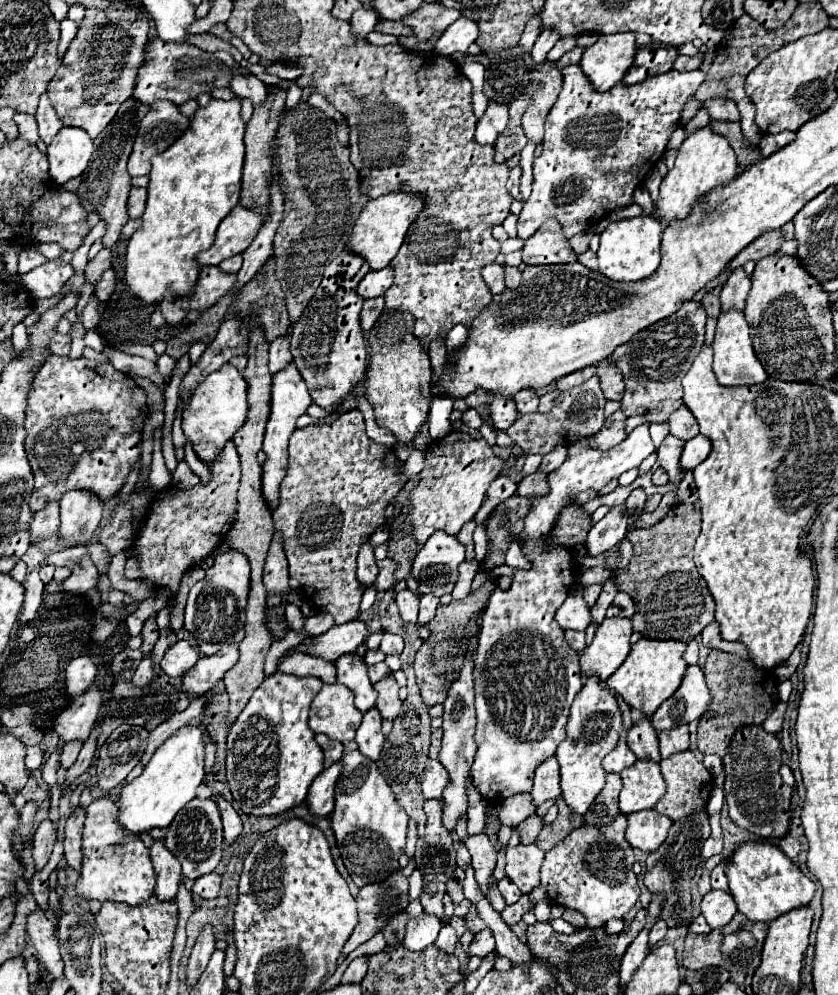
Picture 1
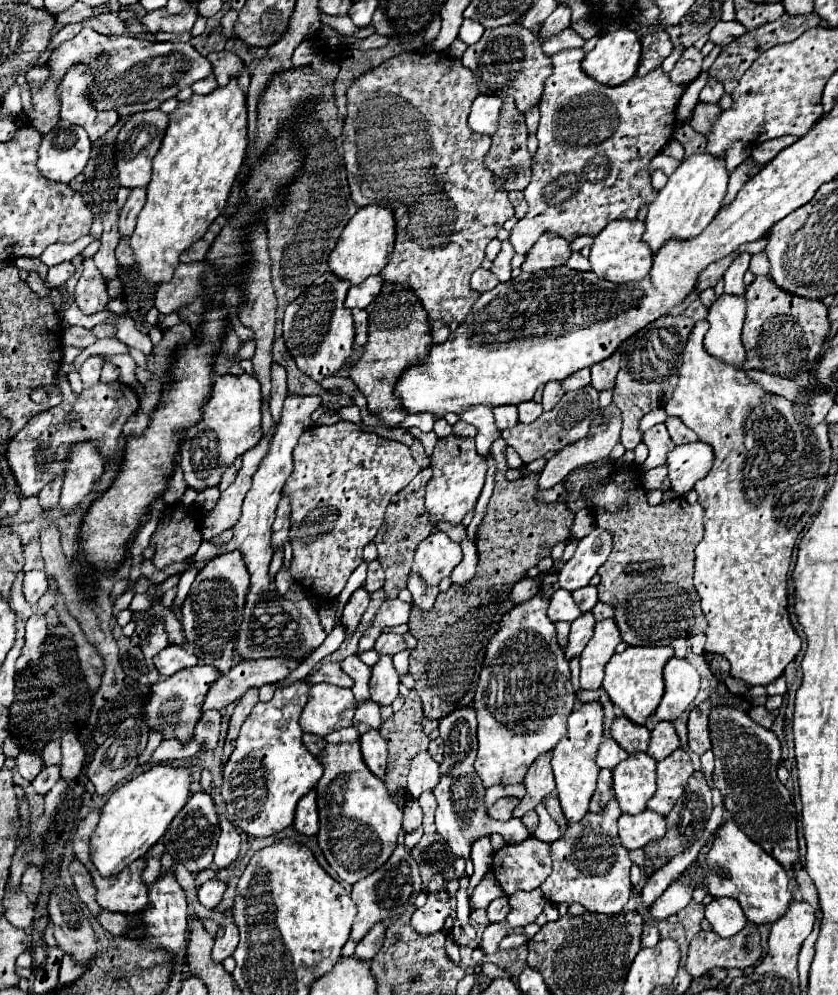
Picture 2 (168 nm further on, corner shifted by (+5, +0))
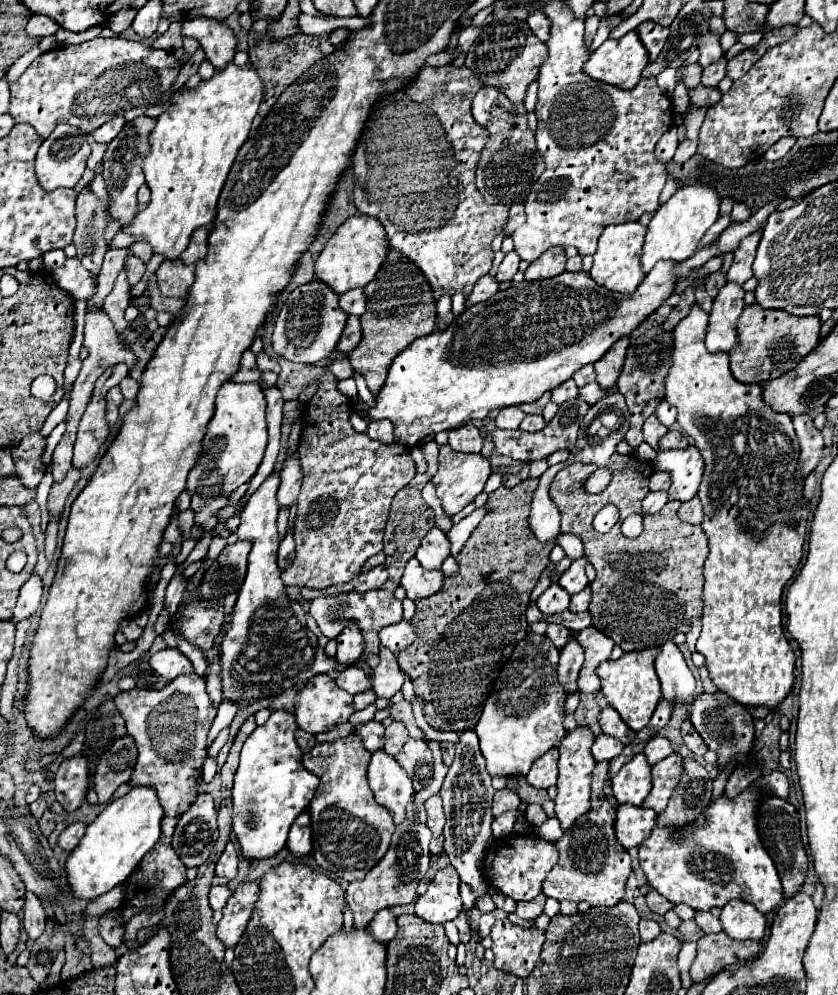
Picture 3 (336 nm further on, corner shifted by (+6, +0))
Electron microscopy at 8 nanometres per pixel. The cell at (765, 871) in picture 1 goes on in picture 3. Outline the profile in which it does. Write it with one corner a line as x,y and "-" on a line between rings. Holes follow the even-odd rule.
771,771
735,799
719,797
715,805
707,809
709,815
705,827
689,833
693,837
681,843
673,841
675,831
655,825
653,833
639,845
639,861
649,885
671,903
685,903
701,911
723,907
731,899
747,901
761,913
775,911
785,901
783,887
773,859
761,845
753,819
753,811
757,811
757,795
765,785
771,793
787,799
787,777
781,771

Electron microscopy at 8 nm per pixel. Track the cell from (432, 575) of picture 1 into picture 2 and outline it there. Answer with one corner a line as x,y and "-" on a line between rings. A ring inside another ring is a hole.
434,531
424,539
414,555
412,571
416,571
428,585
438,585
452,569
462,561
462,549
458,543
450,541
446,533

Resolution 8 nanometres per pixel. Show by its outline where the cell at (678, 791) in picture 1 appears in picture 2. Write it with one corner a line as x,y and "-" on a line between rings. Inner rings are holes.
676,749
672,755
658,761
658,769
656,769
658,789
648,803
648,809
660,815
668,815
674,803
678,801
678,797
682,797
692,771
694,767
690,755
684,749

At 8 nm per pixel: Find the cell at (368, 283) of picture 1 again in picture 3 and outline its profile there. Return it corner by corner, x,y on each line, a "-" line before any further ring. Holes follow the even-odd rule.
351,289
351,291
345,291
339,295
339,307
345,311
345,313
351,313
351,315
363,315
365,313
365,293
363,289

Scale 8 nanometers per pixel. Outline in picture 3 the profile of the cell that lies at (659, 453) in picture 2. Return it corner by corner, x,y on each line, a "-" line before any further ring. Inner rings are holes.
651,415
647,421
645,421
645,425
643,425
643,435
645,435
645,441
655,449
655,451
661,451
659,449
659,439
667,433
669,429
665,427
665,425
661,425
657,419
655,419
655,415

